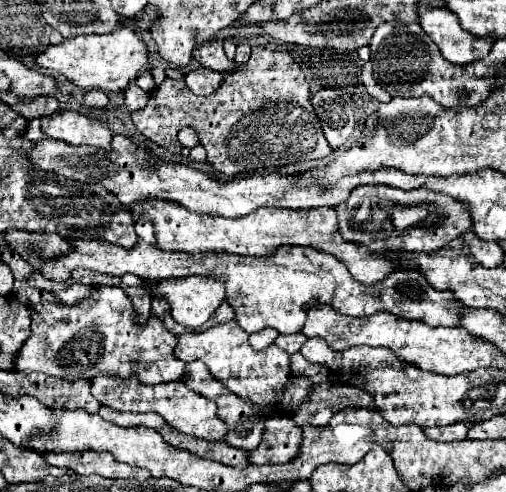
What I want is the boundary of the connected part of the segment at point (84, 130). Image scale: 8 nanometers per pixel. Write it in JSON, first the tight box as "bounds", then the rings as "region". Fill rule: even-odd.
{"bounds":[41,111,113,149],"region":[[[55,111],[53,115],[41,117],[41,129],[49,139],[61,139],[69,145],[93,145],[109,149],[113,139],[107,123],[75,111]]]}

